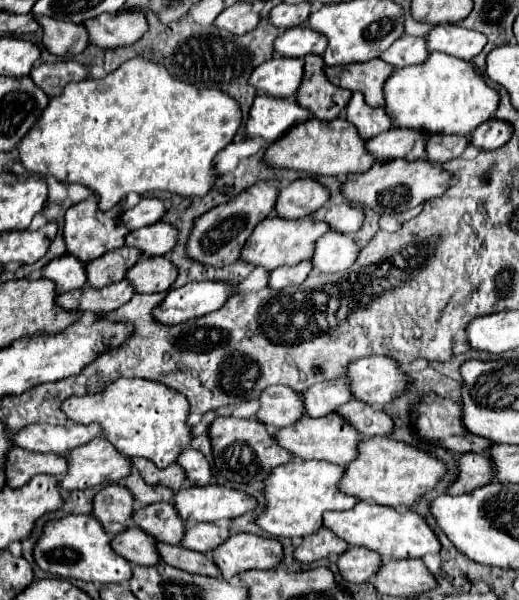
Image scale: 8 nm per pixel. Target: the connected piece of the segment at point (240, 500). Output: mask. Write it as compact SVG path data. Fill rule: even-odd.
M191 486L173 496L173 506L183 522L217 522L223 518L237 518L255 510L253 496L227 486Z

